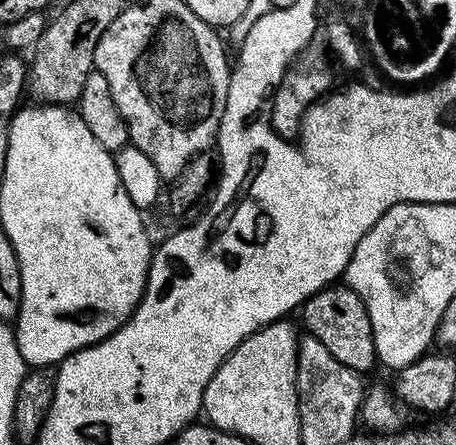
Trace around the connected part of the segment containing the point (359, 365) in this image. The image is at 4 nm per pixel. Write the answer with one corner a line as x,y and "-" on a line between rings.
333,284
310,296
304,301
304,326
311,337
322,340
322,345
330,351
330,356
338,360
338,364
346,364
346,368
357,372
365,372
378,359
374,348
374,332
370,328
370,316
366,312
366,304
362,304
362,296
354,292
346,284

